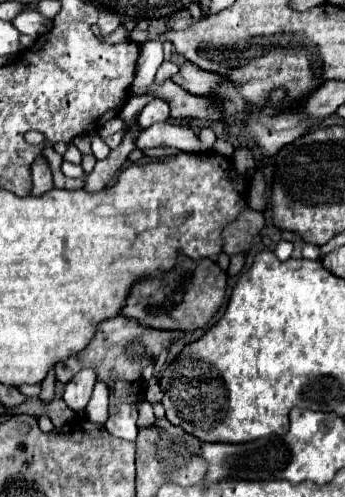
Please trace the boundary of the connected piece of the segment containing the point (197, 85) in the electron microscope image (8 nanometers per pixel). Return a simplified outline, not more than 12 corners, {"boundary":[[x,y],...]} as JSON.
{"boundary":[[185,62],[171,80],[189,94],[213,92],[215,74]]}

